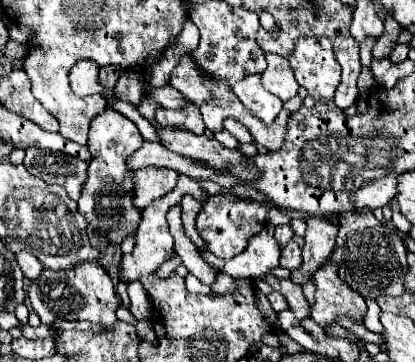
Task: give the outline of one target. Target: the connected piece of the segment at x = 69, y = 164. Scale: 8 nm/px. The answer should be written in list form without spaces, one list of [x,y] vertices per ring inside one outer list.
[[[29,147],[23,159],[27,171],[45,183],[55,183],[65,187],[67,195],[77,201],[81,197],[83,183],[87,179],[87,163],[75,159],[73,155],[63,155],[59,151],[47,151]]]

